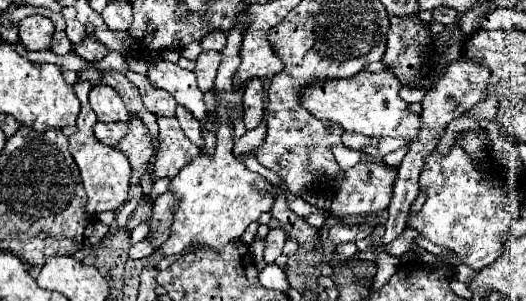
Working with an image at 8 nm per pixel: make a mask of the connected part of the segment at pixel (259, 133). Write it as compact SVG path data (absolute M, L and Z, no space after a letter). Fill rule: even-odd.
M262 122L258 128L248 130L242 138L234 140L234 154L240 158L244 152L252 152L256 150L266 138L266 122Z

